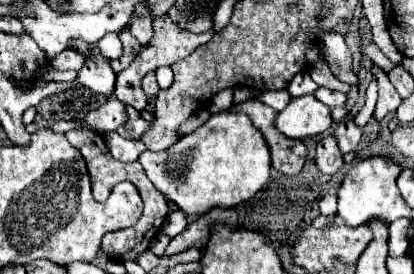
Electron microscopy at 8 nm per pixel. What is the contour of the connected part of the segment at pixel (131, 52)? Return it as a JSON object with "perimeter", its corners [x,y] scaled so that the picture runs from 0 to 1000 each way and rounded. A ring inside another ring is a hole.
{"perimeter":[[[300,99],[300,106],[290,113],[290,150],[295,150],[295,172],[300,172],[300,201],[295,201],[295,215],[271,223],[271,252],[275,252],[280,266],[295,259],[295,252],[304,252],[304,245],[324,223],[324,208],[338,193],[338,179],[343,179],[343,164],[319,135],[319,120],[314,120],[309,99]]]}

